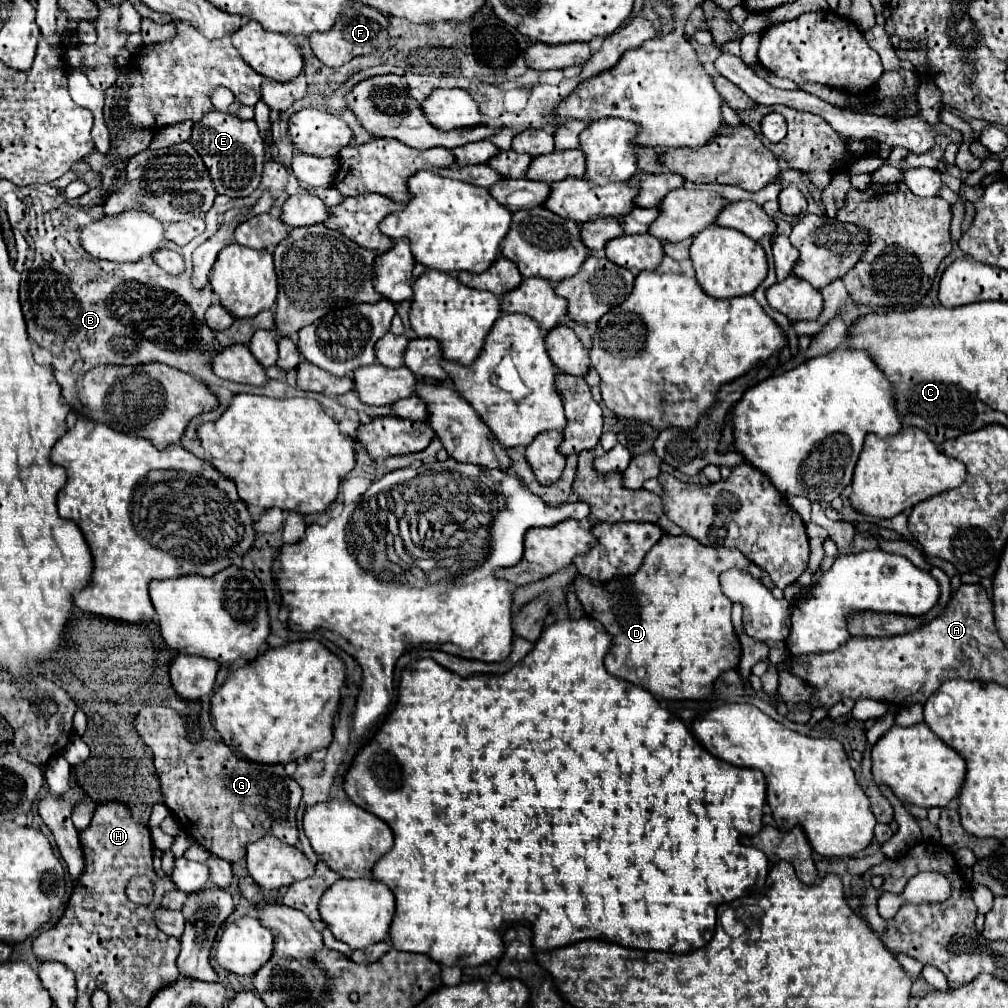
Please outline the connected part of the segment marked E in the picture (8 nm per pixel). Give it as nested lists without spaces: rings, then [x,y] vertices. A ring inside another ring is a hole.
[[[210,110],[192,126],[190,142],[208,166],[218,194],[242,198],[256,190],[264,166],[264,138],[254,120],[242,120],[228,112]]]

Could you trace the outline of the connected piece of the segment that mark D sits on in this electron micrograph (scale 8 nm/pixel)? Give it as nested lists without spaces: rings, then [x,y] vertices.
[[[664,536],[644,556],[642,566],[630,578],[614,578],[596,586],[586,576],[574,580],[574,590],[586,614],[604,624],[614,636],[614,646],[606,658],[606,670],[652,694],[670,700],[700,700],[714,692],[714,682],[722,672],[738,666],[742,656],[740,640],[730,620],[732,602],[722,594],[718,576],[733,568],[747,572],[750,560],[740,550],[706,548],[688,536]]]

